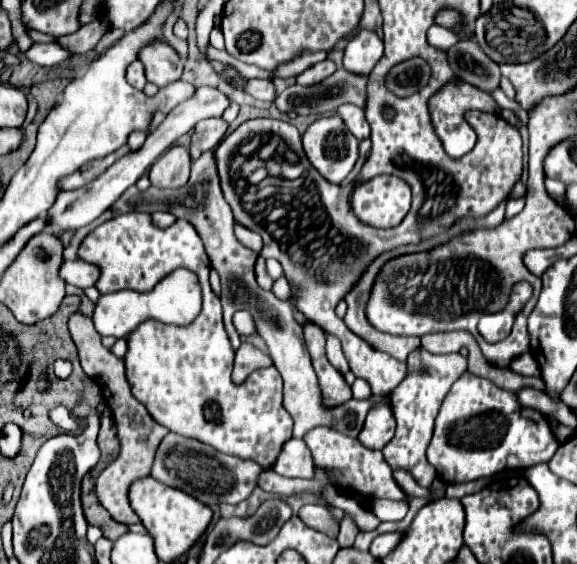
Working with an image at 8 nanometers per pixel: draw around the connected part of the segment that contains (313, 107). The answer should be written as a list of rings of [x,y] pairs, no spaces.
[[[339,67],[331,77],[327,77],[325,81],[321,81],[317,85],[309,85],[309,87],[305,87],[305,85],[291,85],[291,87],[287,87],[275,99],[277,101],[277,109],[287,113],[287,111],[291,111],[293,103],[295,103],[297,115],[327,115],[327,113],[335,113],[337,107],[343,105],[343,103],[353,103],[353,105],[365,109],[367,81],[369,81],[369,75],[367,77],[357,77],[357,73],[349,73],[343,67]]]

